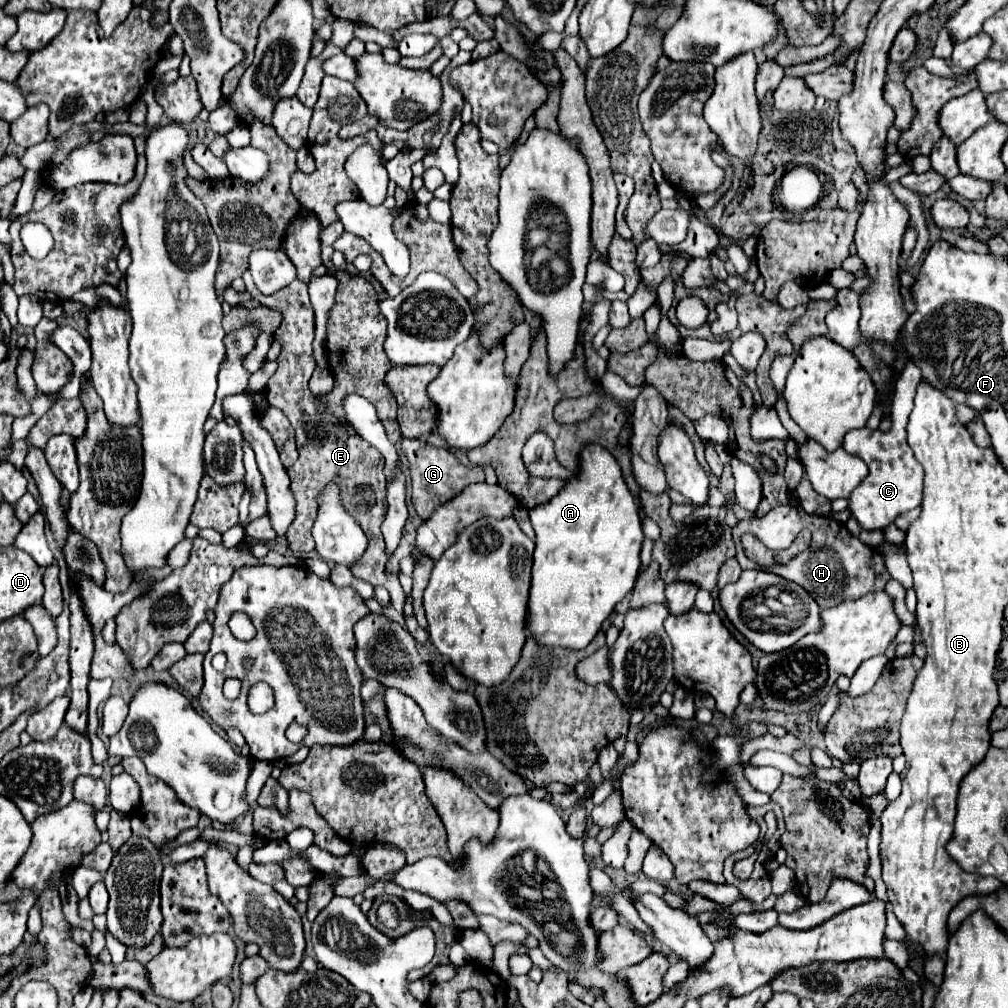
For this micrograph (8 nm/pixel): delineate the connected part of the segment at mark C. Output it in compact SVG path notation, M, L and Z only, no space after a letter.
M905 365L893 395L893 427L885 433L881 429L871 431L869 427L853 429L845 435L843 447L847 453L857 455L869 467L869 475L857 489L853 489L849 497L849 511L859 521L863 529L885 529L893 519L903 513L919 507L921 503L921 485L923 485L923 469L913 457L913 451L907 445L907 417L913 409L915 389L921 383L921 375L917 373L915 365Z

